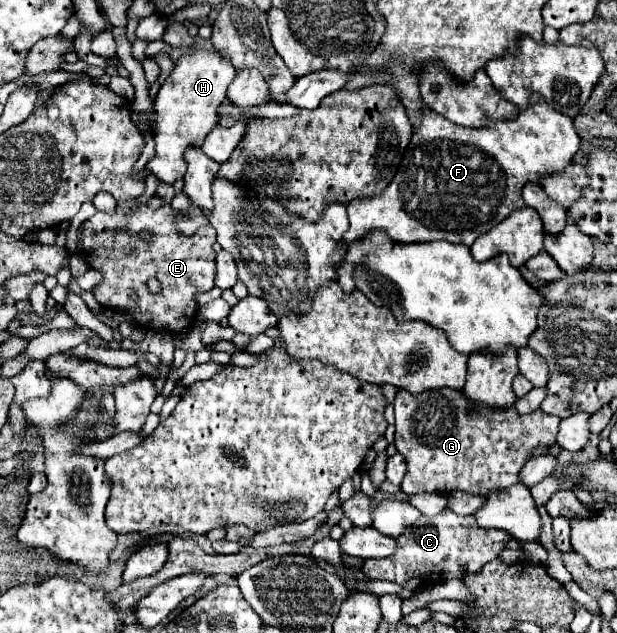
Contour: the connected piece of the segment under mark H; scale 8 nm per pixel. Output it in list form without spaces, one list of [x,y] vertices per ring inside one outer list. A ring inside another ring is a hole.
[[[195,49],[175,63],[173,73],[159,89],[155,99],[155,155],[145,165],[159,183],[173,185],[185,175],[187,161],[185,151],[189,147],[201,147],[207,133],[219,123],[219,105],[227,97],[227,87],[235,77],[235,69],[227,65],[227,57],[219,57],[215,51]]]

